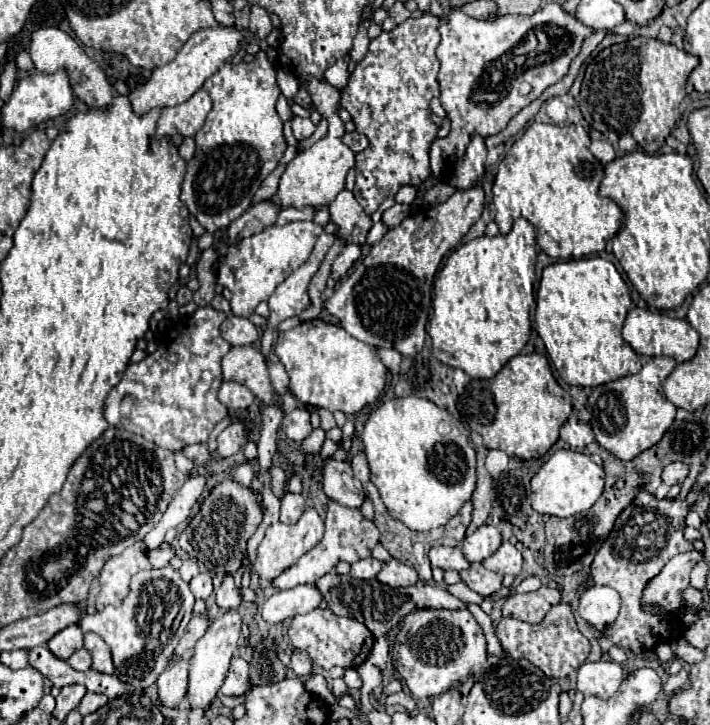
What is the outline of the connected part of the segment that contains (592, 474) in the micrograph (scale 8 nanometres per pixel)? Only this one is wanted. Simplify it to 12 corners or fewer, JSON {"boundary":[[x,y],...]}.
{"boundary":[[556,450],[531,479],[532,508],[566,518],[604,490],[590,456]]}

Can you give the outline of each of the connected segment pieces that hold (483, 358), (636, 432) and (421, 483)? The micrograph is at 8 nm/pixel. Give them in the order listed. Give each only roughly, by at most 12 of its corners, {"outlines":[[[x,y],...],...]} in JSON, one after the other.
{"outlines":[[[534,226],[474,238],[434,282],[432,354],[492,378],[532,332]],[[674,358],[592,388],[596,442],[632,460],[676,416],[662,382]],[[406,396],[362,432],[372,482],[410,530],[444,526],[476,486],[448,410]]]}

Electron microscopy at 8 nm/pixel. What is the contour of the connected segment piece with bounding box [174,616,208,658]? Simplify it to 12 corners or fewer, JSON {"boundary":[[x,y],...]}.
{"boundary":[[194,616],[180,638],[174,656],[186,650],[204,636],[208,628],[206,616]]}

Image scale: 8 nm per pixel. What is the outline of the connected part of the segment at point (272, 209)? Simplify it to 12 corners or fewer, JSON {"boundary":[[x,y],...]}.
{"boundary":[[272,200],[254,204],[228,226],[228,244],[276,222]]}

